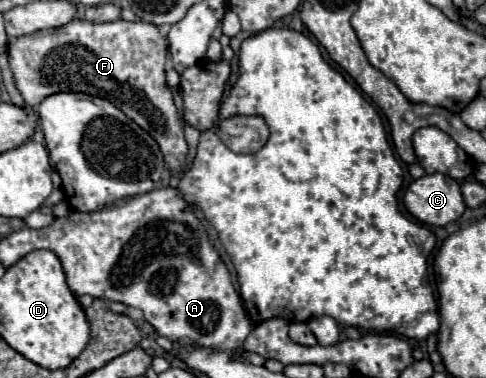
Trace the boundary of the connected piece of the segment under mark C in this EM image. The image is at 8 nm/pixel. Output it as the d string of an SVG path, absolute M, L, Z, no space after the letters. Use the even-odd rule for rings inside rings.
M442 173L412 181L404 191L404 205L418 221L438 227L456 221L466 209L458 181Z

